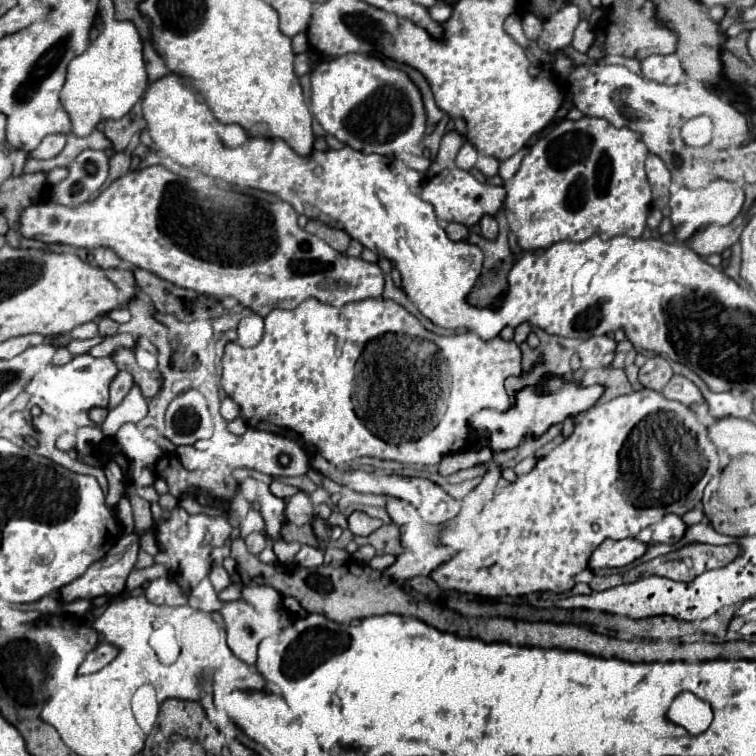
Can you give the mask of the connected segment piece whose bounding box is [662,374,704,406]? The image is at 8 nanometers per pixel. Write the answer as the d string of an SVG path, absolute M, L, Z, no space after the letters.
M674 374L672 380L664 386L662 396L668 398L668 400L682 402L682 404L686 404L686 406L688 406L688 404L694 404L694 402L704 402L700 390L698 390L690 380L686 380L684 376L678 376L678 374Z

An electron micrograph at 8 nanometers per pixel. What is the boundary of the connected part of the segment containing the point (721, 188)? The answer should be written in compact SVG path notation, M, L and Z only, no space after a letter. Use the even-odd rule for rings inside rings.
M714 180L710 182L708 188L702 190L688 190L688 188L680 188L678 192L674 192L670 196L670 220L674 224L674 234L680 242L686 242L696 230L700 230L706 222L718 222L718 224L730 224L742 210L744 204L744 192L742 186L734 184L734 182L726 182L726 180ZM710 192L718 192L718 198L712 196Z

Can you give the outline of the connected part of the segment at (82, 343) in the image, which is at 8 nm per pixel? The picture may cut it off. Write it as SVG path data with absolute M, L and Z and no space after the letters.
M98 334L98 336L94 336L94 338L90 338L90 340L70 340L70 344L66 346L72 354L84 354L84 352L90 352L90 348L92 346L96 346L96 344L100 344L104 338Z

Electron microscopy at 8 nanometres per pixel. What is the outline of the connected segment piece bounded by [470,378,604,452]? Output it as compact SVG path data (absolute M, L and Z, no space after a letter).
M550 378L546 382L548 392L540 394L536 388L524 388L516 394L518 402L508 410L508 412L494 412L494 410L482 410L470 418L470 426L476 430L488 430L490 438L480 440L478 446L490 446L494 452L496 450L506 450L518 446L526 436L540 436L544 434L552 424L564 422L568 416L576 416L584 410L588 410L604 392L602 386L588 386L582 388L576 382L564 382L562 378Z

